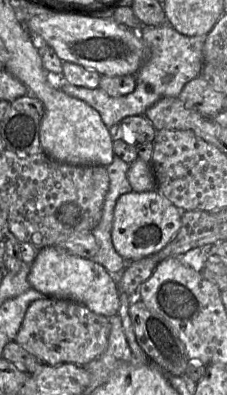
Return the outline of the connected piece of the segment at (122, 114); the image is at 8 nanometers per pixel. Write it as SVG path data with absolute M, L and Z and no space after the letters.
M168 23L156 27L142 26L138 33L147 45L147 60L135 74L136 88L132 93L111 97L99 88L74 86L59 77L58 87L69 96L80 99L97 110L107 127L119 125L129 116L144 115L147 109L164 97L178 97L189 81L200 76L203 68L206 35L186 36Z

